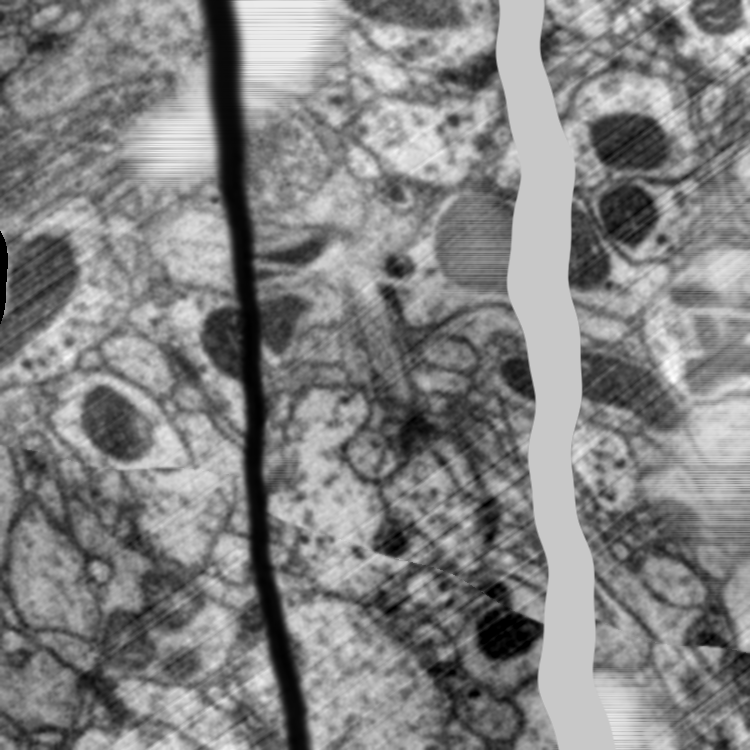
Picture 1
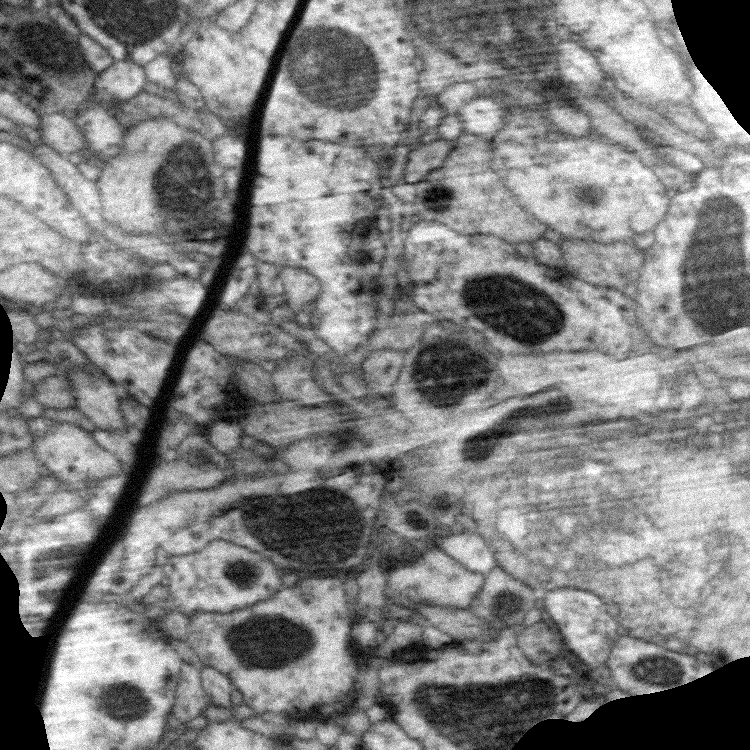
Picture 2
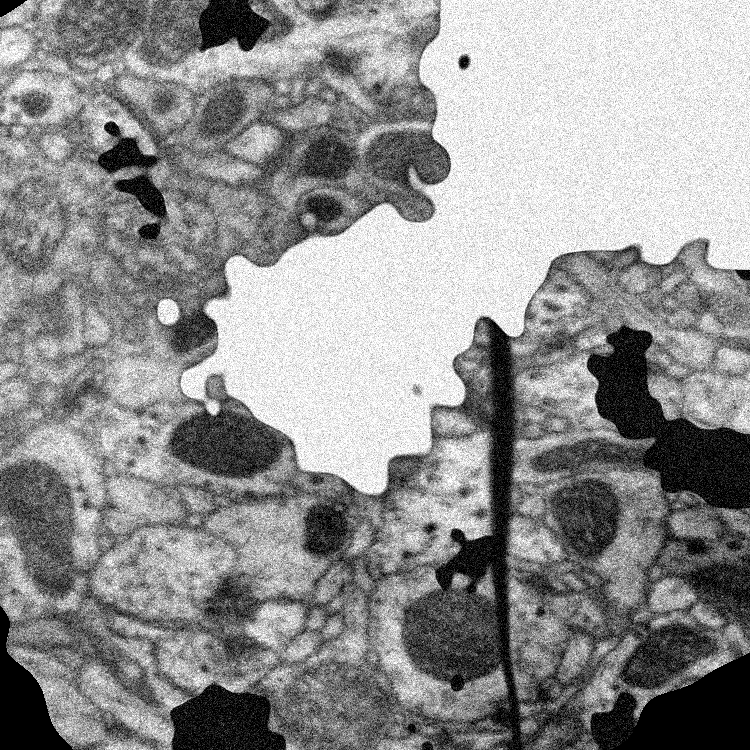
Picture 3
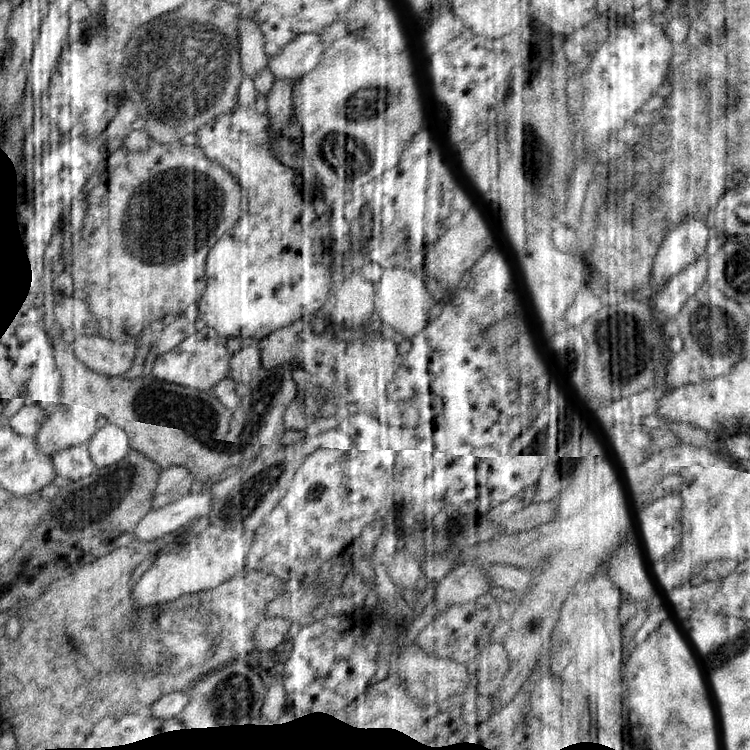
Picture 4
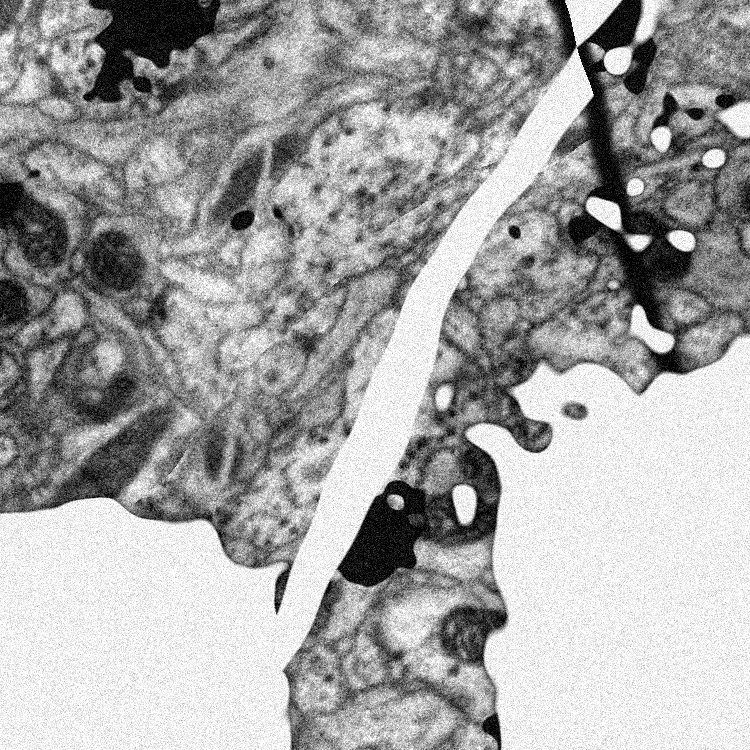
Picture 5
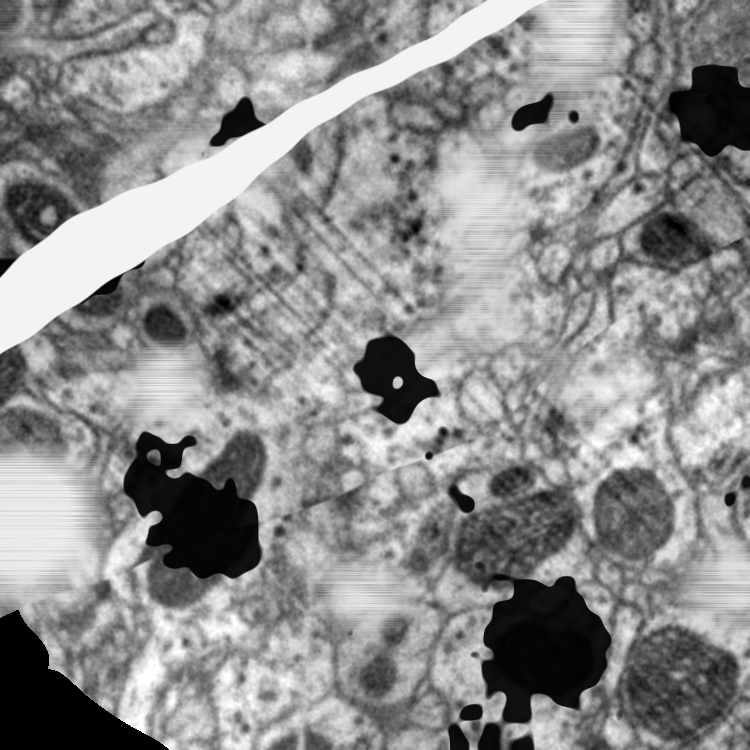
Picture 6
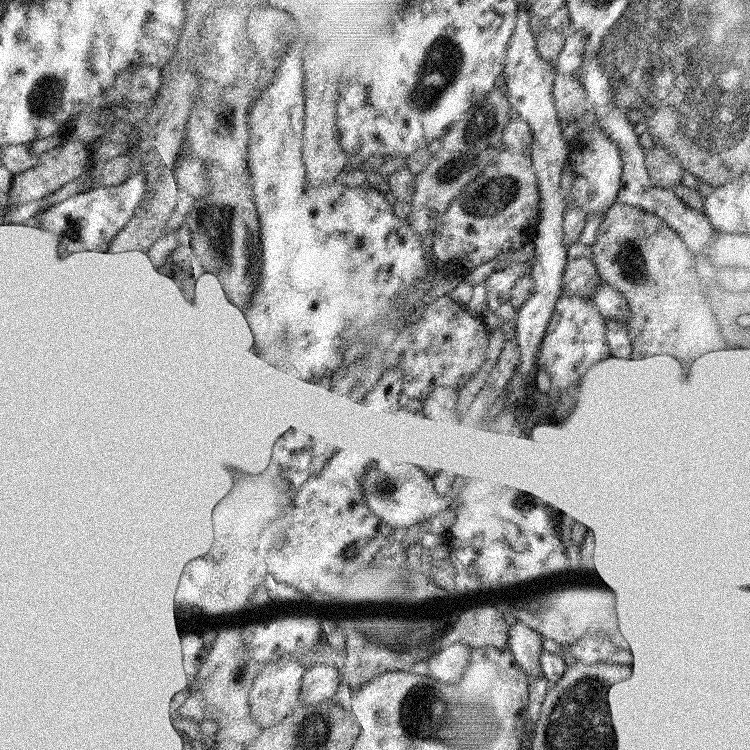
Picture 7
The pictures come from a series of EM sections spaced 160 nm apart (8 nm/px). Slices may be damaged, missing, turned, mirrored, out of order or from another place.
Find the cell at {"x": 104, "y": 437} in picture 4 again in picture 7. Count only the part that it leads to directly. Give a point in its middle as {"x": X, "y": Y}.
{"x": 728, "y": 251}

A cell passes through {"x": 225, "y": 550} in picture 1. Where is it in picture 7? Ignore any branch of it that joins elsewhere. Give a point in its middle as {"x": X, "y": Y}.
{"x": 452, "y": 664}

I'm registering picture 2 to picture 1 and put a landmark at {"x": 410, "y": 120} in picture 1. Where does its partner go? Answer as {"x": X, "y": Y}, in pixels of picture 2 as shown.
{"x": 444, "y": 601}

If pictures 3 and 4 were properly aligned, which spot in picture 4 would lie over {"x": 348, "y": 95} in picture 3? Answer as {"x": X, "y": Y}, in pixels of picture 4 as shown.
{"x": 658, "y": 424}

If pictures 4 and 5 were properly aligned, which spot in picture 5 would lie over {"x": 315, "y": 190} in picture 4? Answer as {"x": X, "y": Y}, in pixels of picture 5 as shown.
{"x": 529, "y": 437}

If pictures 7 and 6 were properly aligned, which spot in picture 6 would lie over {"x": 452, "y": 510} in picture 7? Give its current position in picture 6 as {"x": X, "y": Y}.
{"x": 560, "y": 410}

